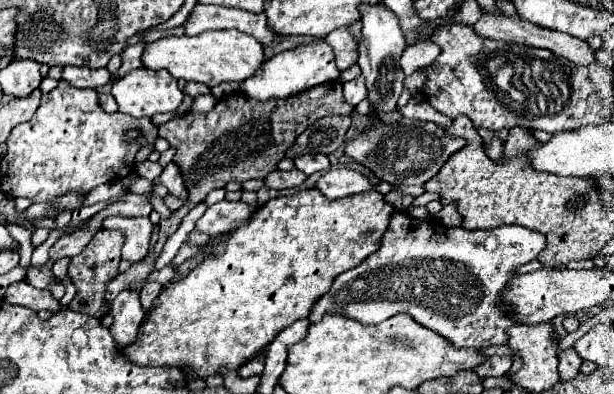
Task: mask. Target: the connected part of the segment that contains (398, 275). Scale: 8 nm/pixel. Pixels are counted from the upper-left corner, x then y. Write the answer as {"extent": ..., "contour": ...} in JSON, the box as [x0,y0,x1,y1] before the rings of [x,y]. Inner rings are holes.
{"extent":[308,213,544,349],"contour":[[[394,213],[376,253],[366,257],[360,265],[340,273],[330,291],[324,293],[312,307],[308,319],[320,321],[322,315],[342,315],[360,323],[380,323],[396,313],[412,315],[420,325],[440,333],[456,347],[482,349],[490,345],[506,345],[506,329],[516,323],[512,315],[500,305],[500,291],[514,277],[514,269],[536,259],[544,249],[544,235],[524,229],[520,225],[504,225],[490,231],[468,231],[462,227],[444,227],[440,221],[418,221],[408,213]]]}

